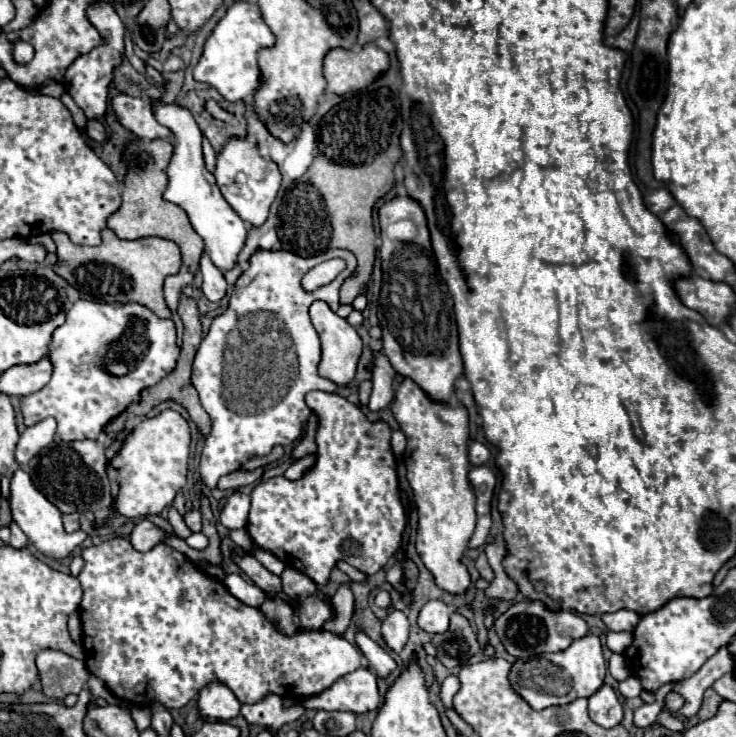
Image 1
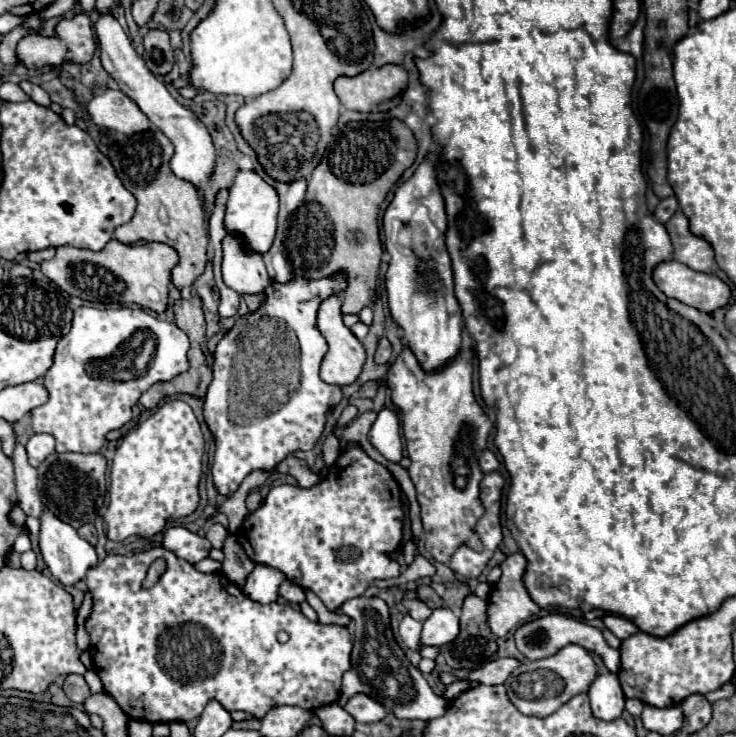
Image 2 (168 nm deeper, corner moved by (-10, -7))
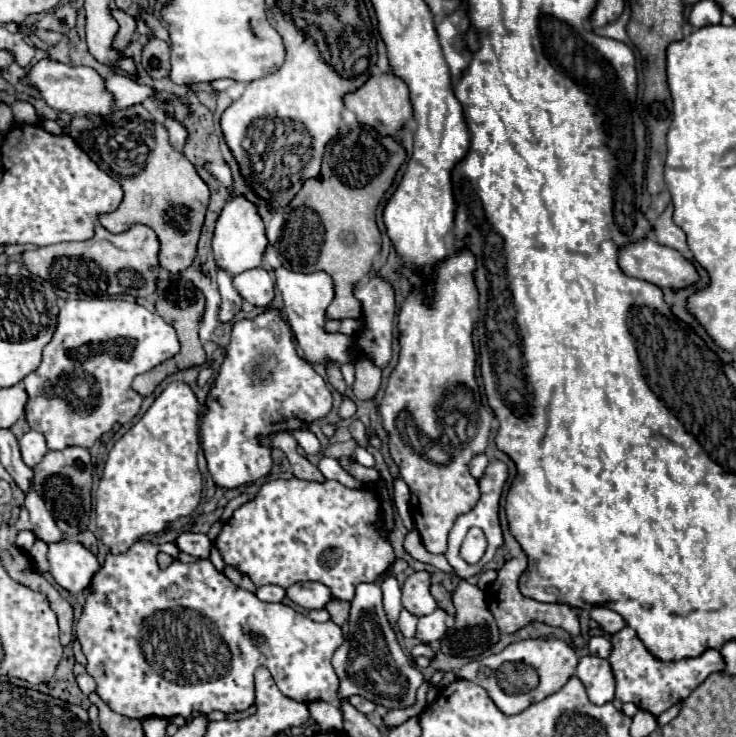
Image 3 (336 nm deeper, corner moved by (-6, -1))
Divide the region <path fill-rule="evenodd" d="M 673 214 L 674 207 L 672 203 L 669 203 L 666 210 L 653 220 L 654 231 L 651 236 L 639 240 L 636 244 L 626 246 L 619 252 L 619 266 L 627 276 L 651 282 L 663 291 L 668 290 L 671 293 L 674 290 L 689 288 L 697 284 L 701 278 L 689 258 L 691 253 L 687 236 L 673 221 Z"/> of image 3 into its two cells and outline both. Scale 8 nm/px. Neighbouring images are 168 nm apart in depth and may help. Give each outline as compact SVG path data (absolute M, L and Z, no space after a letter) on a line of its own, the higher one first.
M669 203L666 210L653 220L654 231L652 231L651 236L663 246L678 250L685 256L691 256L687 236L673 221L673 214L674 207L672 203Z
M653 236L643 238L643 240L639 240L636 244L631 244L620 250L619 266L627 276L651 282L659 286L663 291L668 290L671 293L674 290L689 288L697 284L699 278L701 278L689 256L685 256L678 250L659 244Z

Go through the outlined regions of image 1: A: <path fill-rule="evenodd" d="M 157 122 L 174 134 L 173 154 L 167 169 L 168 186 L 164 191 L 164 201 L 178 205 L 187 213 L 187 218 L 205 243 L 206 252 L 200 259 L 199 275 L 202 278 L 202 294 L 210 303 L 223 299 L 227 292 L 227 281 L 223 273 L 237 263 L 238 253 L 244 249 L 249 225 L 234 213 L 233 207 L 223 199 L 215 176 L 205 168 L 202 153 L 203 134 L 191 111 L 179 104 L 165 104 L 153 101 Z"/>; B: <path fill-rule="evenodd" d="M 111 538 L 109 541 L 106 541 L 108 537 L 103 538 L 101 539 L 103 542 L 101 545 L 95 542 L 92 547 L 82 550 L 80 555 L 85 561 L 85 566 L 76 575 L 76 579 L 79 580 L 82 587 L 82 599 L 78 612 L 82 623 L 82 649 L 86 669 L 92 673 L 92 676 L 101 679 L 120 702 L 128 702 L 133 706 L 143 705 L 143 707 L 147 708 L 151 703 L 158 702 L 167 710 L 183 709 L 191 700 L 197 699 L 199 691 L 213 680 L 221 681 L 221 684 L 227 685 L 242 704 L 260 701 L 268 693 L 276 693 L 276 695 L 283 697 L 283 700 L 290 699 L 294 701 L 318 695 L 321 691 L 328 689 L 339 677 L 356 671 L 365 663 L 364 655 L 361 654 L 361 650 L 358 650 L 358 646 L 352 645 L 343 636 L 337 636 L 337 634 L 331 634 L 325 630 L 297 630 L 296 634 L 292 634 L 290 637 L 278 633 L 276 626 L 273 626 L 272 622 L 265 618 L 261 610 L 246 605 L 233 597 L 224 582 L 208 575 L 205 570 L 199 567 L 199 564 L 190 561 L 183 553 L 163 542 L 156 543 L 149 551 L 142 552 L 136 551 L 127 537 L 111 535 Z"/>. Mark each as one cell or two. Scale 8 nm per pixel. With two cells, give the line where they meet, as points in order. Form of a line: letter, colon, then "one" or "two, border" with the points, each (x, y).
A: two, border (206, 251), (210, 260), (223, 272)
B: one

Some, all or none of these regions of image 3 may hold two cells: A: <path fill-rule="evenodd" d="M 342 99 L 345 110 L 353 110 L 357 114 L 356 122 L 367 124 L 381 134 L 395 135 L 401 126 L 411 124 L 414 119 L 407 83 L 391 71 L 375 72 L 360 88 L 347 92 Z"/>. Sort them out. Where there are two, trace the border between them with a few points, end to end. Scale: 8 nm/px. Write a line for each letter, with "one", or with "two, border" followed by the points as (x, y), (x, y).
A: one

